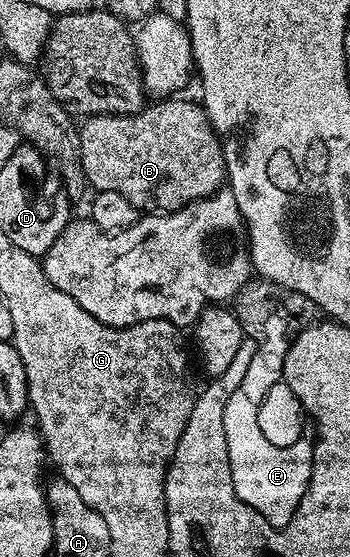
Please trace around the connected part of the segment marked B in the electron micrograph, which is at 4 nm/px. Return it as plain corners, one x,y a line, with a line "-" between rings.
155,100
139,113
132,115
96,115
81,122
80,151
86,184
97,192
116,191
146,215
172,213
194,201
210,197
223,188
226,164
222,158
222,144
211,127
206,112
197,100

